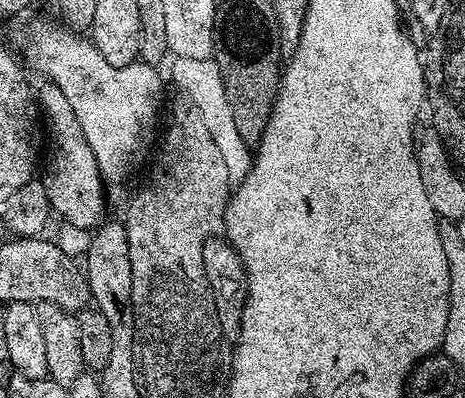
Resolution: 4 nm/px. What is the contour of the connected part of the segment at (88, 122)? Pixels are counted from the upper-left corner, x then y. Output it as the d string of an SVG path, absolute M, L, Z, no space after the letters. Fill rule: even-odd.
M39 21L23 44L26 51L22 59L26 67L32 73L40 72L41 77L55 83L69 98L89 148L96 155L103 180L125 179L146 158L151 143L157 140L155 123L159 120L159 103L163 100L160 69L142 62L109 66L86 35L63 22Z

